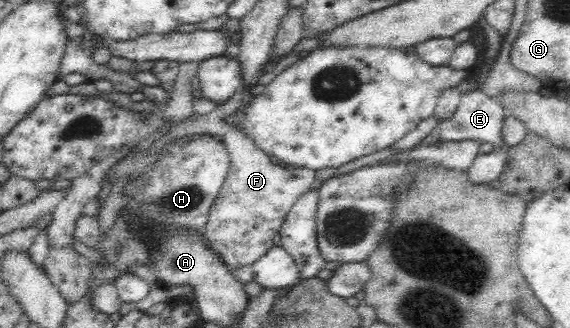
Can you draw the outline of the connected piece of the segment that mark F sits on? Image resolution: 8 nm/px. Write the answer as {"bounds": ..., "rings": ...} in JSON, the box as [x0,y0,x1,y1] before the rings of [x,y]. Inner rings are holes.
{"bounds":[203,127,319,271],"rings":[[[236,127],[225,128],[222,136],[228,151],[230,168],[211,207],[203,236],[207,238],[209,246],[219,252],[227,268],[232,271],[237,266],[253,263],[273,245],[273,237],[279,233],[291,208],[319,179],[317,170],[314,169],[285,169],[269,155],[257,149]]]}

